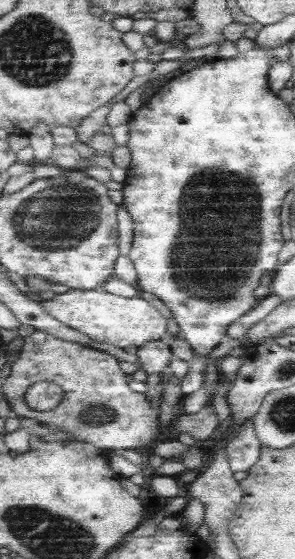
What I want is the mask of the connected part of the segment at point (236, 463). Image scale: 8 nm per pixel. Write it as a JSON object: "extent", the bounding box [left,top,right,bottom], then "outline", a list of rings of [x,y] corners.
{"extent":[225,420,262,472],"outline":[[[248,420],[232,440],[225,441],[233,472],[247,472],[260,460],[262,442],[256,437],[254,422]]]}

